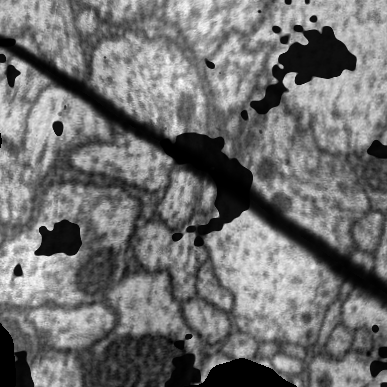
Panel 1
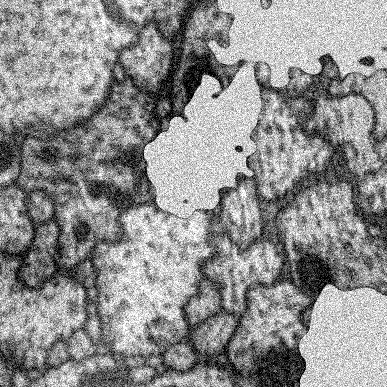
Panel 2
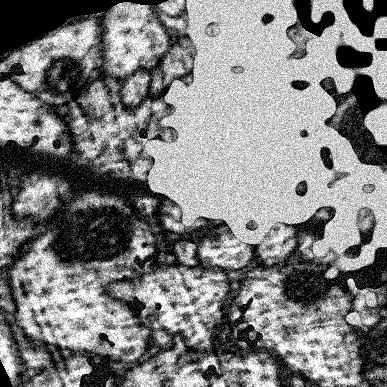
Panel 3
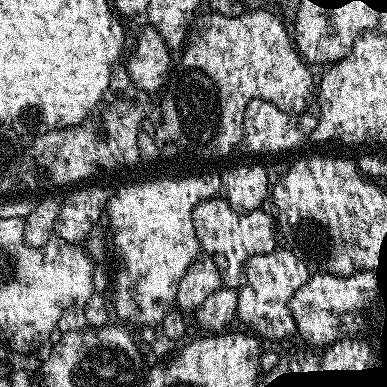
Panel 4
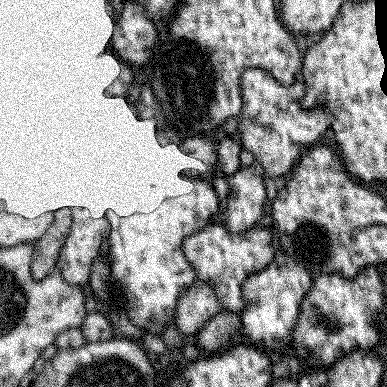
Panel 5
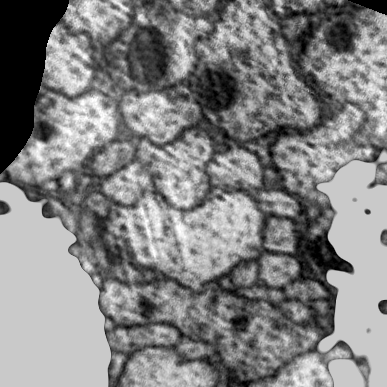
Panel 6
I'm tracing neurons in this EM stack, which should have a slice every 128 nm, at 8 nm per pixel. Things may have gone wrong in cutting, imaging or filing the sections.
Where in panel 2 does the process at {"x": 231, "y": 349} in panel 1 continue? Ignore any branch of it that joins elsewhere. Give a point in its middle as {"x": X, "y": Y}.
{"x": 181, "y": 356}

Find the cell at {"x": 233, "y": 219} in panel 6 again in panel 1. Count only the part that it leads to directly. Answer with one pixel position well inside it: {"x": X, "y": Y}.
{"x": 284, "y": 279}

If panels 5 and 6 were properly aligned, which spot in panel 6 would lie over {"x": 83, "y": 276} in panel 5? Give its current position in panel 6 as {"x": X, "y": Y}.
{"x": 112, "y": 293}

